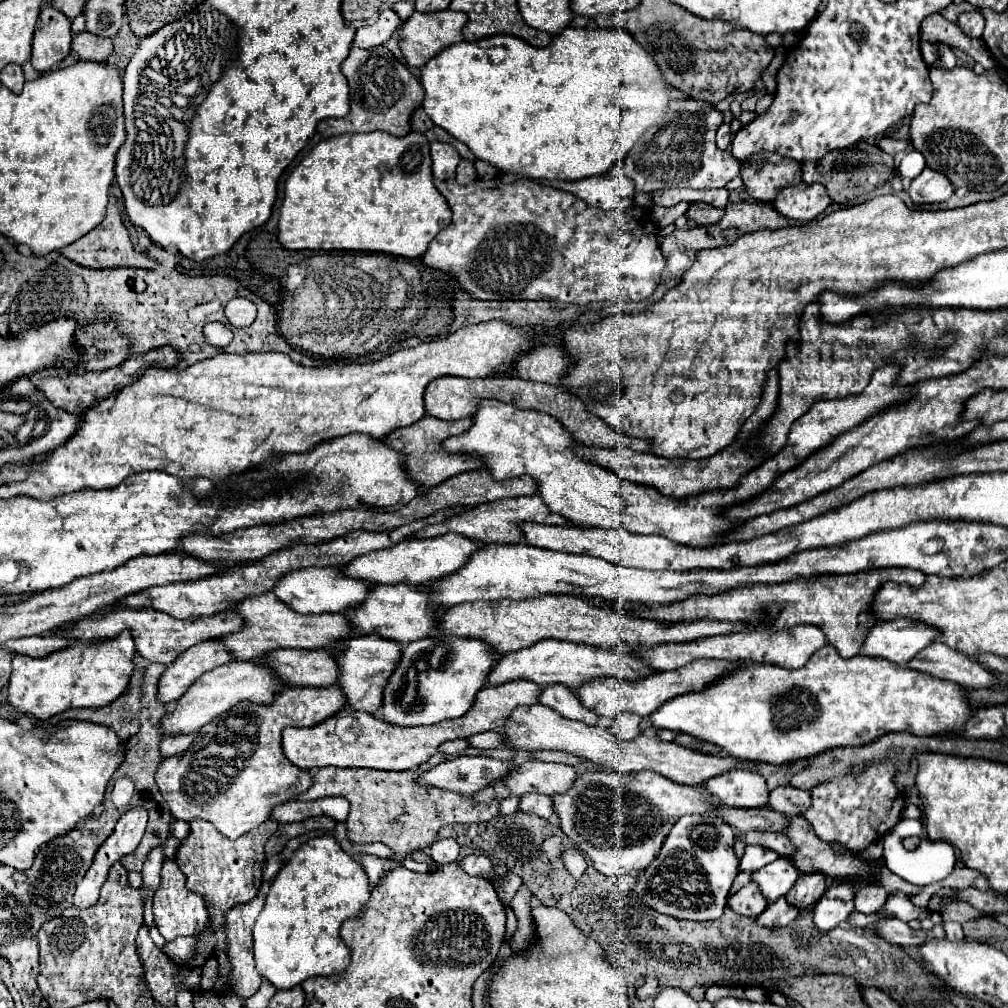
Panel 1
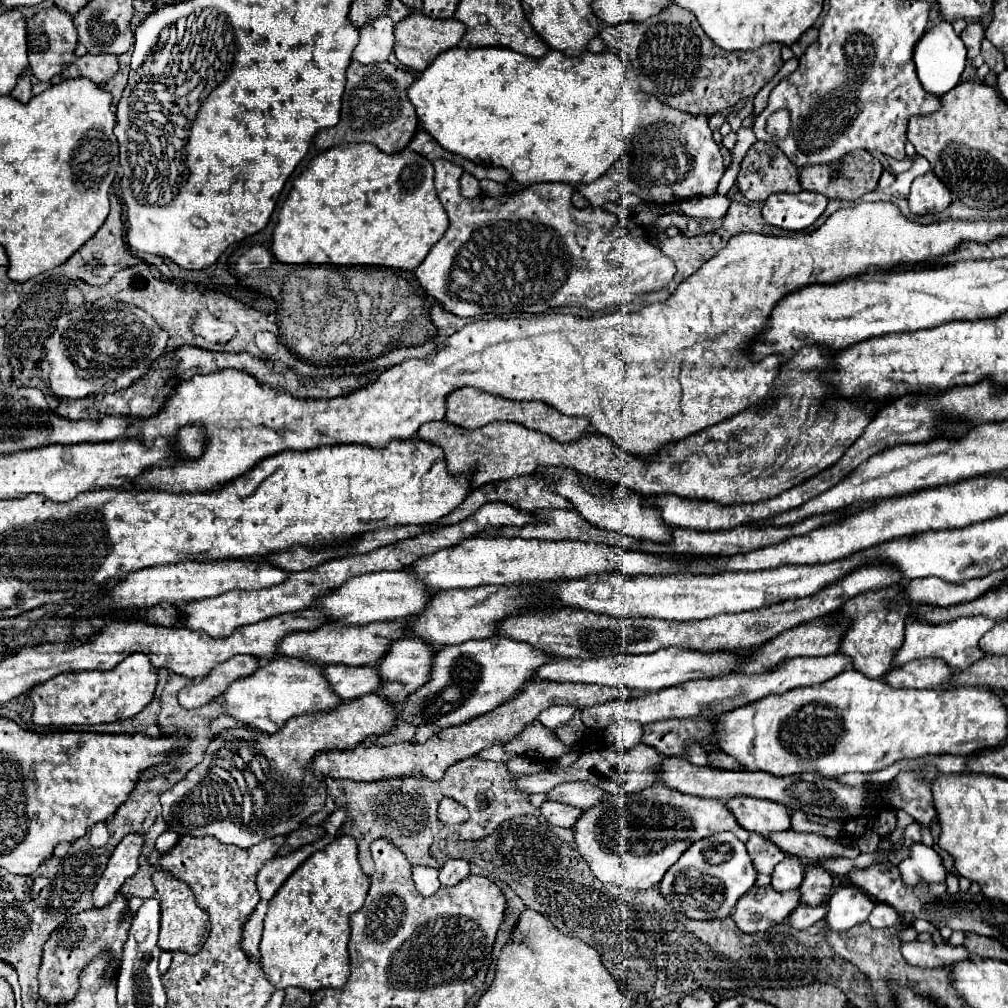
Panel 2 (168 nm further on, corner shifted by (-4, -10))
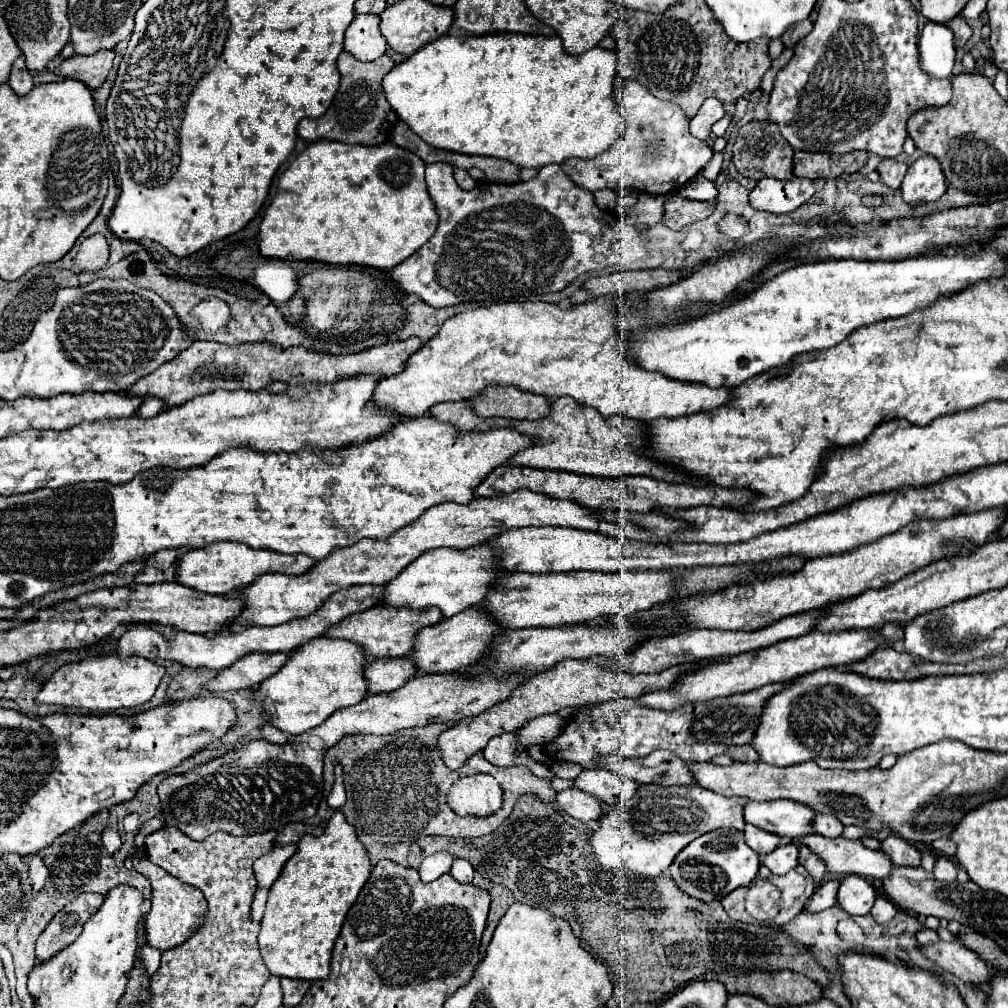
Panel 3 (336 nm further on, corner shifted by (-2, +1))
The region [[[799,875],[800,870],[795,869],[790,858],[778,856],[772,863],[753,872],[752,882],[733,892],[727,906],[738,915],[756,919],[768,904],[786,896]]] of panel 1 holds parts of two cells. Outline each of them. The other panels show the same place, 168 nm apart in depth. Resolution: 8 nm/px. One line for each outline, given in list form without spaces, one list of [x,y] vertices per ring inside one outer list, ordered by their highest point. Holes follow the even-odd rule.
[[[778,856],[772,863],[753,872],[752,882],[756,883],[768,903],[774,903],[780,897],[785,897],[790,888],[795,885],[800,870],[796,870],[790,858]]]
[[[754,882],[744,885],[738,892],[733,892],[727,902],[727,906],[736,914],[755,919],[766,910],[768,904],[760,887]]]

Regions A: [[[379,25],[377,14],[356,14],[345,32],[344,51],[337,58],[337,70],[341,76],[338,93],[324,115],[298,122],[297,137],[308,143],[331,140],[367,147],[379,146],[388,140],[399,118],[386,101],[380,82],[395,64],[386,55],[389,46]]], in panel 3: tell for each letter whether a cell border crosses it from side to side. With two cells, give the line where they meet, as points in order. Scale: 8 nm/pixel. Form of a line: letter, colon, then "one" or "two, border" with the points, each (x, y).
A: two, border (344, 51), (349, 51), (363, 61), (373, 60), (385, 53)

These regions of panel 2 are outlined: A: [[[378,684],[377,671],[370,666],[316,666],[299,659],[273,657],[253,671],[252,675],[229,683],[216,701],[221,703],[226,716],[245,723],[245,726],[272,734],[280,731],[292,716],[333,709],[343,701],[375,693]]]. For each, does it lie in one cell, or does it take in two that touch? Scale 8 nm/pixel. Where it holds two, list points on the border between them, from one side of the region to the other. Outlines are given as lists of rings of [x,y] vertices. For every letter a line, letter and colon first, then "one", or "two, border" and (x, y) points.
A: two, border (323, 666), (322, 674), (327, 685), (343, 700)

